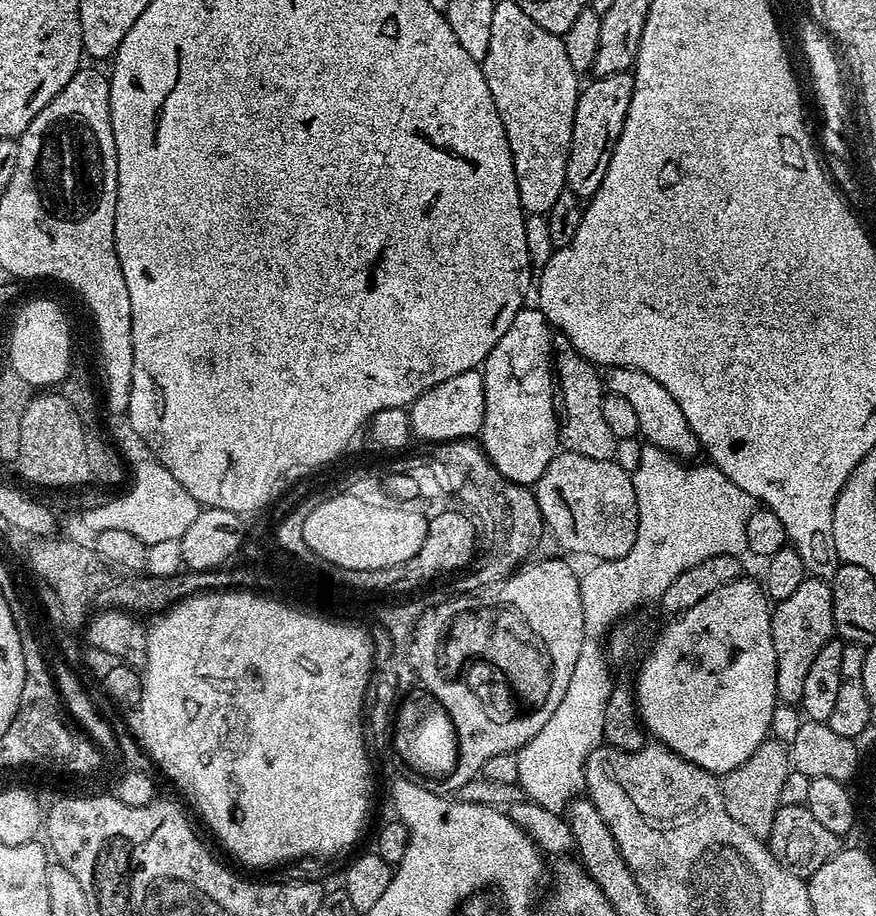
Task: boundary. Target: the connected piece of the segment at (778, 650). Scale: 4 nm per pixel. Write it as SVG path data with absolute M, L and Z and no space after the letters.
M805 578L802 586L790 594L790 598L779 601L771 609L772 637L774 638L774 658L776 659L776 698L781 705L799 705L802 690L806 687L806 674L818 650L826 646L826 642L834 636L834 610L832 609L832 585L827 580Z

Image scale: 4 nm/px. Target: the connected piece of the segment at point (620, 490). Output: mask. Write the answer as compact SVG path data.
M561 451L536 481L534 491L547 531L555 537L563 551L570 551L594 560L617 560L625 557L637 537L637 496L631 473L617 461L586 458L585 455Z

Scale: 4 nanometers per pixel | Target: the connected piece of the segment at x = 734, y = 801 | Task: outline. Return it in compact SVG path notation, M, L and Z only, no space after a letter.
M769 738L734 770L723 773L720 785L726 811L739 825L750 830L750 834L766 838L770 834L770 826L774 822L774 814L780 806L782 786L790 771L790 752L783 743Z

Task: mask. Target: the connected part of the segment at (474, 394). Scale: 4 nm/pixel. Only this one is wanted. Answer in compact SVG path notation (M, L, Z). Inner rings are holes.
M471 368L438 386L426 389L410 406L408 417L413 437L431 442L467 441L481 435L484 427L484 373ZM476 436L476 437L474 437Z

